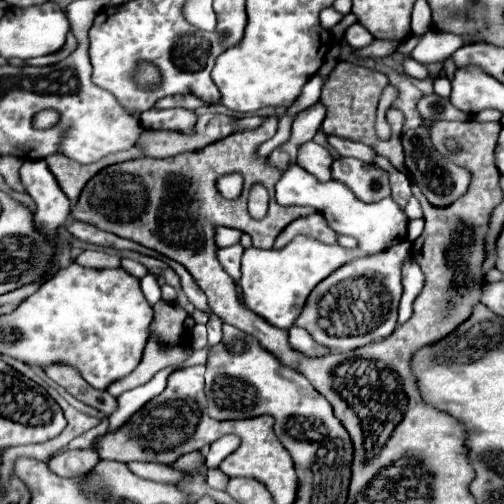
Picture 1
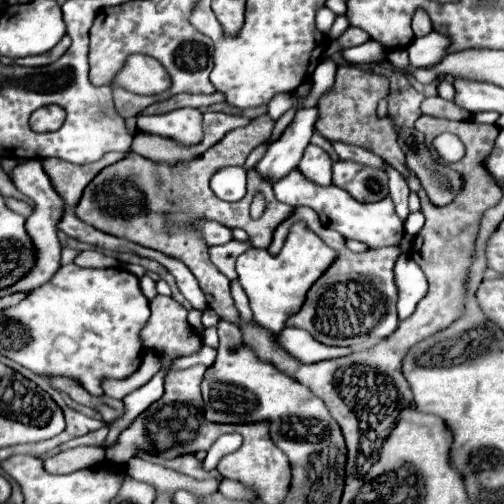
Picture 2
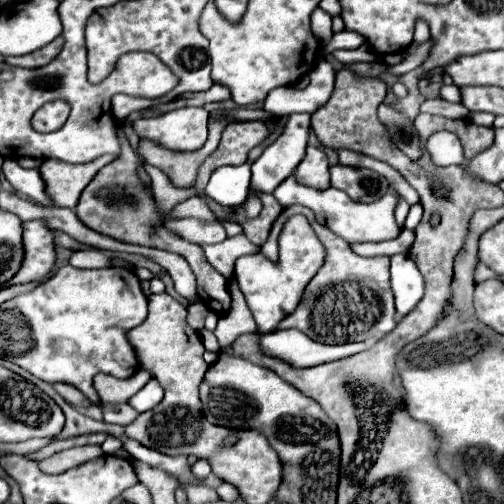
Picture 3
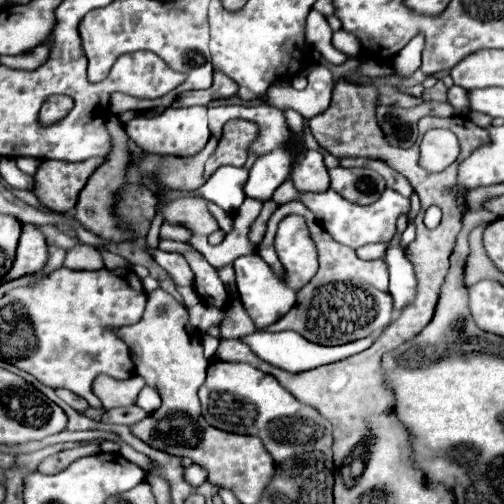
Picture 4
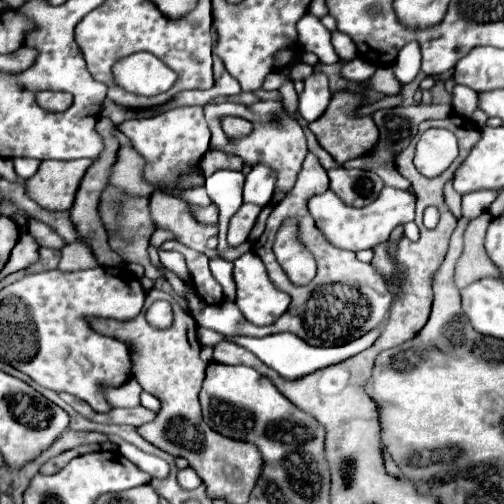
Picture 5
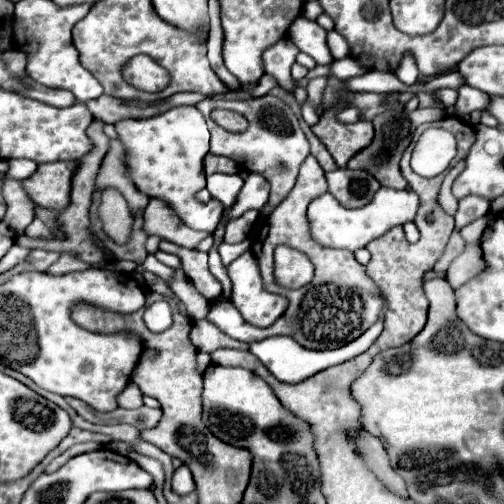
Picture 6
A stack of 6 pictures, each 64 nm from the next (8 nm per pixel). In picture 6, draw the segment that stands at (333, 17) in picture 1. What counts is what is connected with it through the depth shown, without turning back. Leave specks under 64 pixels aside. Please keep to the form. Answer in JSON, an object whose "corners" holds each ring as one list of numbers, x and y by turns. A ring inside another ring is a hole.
{"corners":[[298,16,288,30,288,38,298,46,300,52,312,56,316,64,330,64,334,60,326,46,326,30,314,20]]}

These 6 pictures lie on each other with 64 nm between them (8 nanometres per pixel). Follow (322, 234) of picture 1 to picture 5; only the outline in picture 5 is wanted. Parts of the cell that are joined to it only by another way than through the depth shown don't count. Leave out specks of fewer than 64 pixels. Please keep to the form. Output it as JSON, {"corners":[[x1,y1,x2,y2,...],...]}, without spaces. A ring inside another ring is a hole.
{"corners":[[308,154,304,164,302,164,302,170,298,174,296,186,292,188,292,192,288,192,288,196,284,196,284,200,280,200,274,206,274,210,270,212,270,216,266,220,264,234,256,242,252,242,252,252,256,256,260,256,260,260,264,262,268,278,272,278,272,284,276,284,276,288,280,288,282,292,290,294,292,304,290,304,288,312,284,312,284,316,280,316,274,324,260,328,260,326,254,326,248,320,244,320,244,316,240,314,235,302,223,301,219,304,206,306,198,314,196,322,200,326,212,328,212,330,216,330,216,332,220,332,228,338,230,336,262,338,262,336,268,336,268,334,292,332,292,334,300,336,306,344,312,344,312,346,340,346,340,344,346,344,348,340,360,338,362,334,366,334,368,330,372,330,372,328,376,328,384,322,384,318,388,316,388,310,390,310,392,294,388,292,382,276,370,264,360,262,354,252,340,250,340,248,332,246,330,242,326,242,324,236,314,226,314,220,308,212,308,200,314,194,324,194,326,190,328,190,326,170,320,166,320,162,314,154],[286,218,294,218,298,222,298,238,316,258,318,274,314,276,312,284,292,286,288,282,286,274,282,272,280,264,274,258,272,244,276,240,276,232,280,230,280,224]]}

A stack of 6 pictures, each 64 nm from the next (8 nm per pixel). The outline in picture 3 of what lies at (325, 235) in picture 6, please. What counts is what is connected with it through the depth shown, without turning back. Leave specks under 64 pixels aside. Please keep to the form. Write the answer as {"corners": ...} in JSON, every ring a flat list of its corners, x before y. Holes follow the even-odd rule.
{"corners":[[289,176,276,188,273,193,276,200,284,207,293,204,302,204,308,206,320,224,336,232,336,236,344,238,348,244,356,242,382,242,382,240,392,240,400,234,400,228,394,220,394,210,398,204,398,196,394,192,384,194,380,200,372,204,363,204,351,200,342,190,328,188,328,190,314,190,308,186,302,186,294,180,294,176]]}

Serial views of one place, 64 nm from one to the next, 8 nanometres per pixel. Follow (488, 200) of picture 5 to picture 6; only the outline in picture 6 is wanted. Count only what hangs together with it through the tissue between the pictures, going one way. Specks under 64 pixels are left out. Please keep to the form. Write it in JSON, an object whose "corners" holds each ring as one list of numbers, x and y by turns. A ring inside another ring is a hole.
{"corners":[[466,196,460,200,458,204,458,212,454,218,464,218,464,222,456,222,456,230,462,226,462,224,470,224,472,220,476,218,482,218,486,216,490,210,490,202,480,198,480,196]]}

